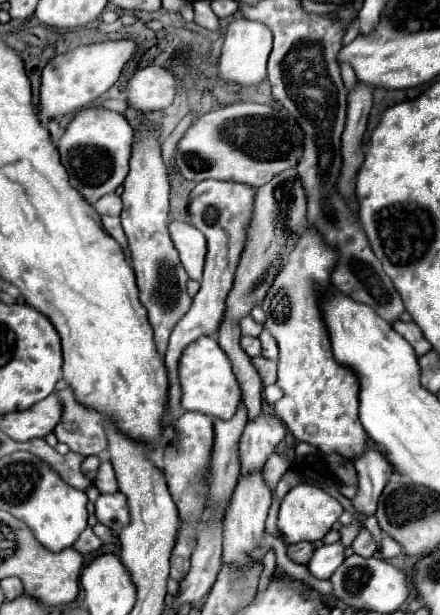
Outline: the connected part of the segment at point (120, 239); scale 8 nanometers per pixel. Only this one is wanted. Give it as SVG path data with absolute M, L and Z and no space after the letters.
M103 215L101 217L101 221L103 221L103 227L105 227L105 231L123 247L123 251L125 251L125 257L129 259L129 251L127 251L127 239L125 239L125 233L123 233L123 229L121 229L121 223L119 223L119 217L109 217L109 215Z

